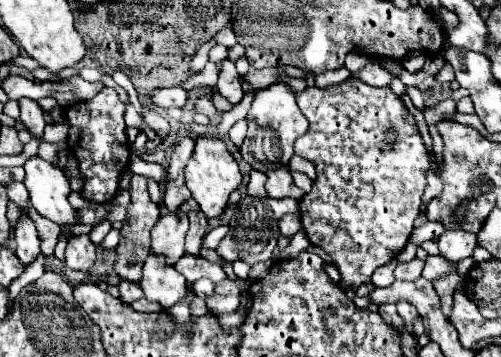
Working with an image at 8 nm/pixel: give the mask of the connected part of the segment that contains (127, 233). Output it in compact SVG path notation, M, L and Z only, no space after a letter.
M134 174L132 182L130 182L130 204L126 208L126 218L122 220L120 244L116 248L116 260L114 260L114 272L120 280L128 280L128 282L134 282L134 284L140 282L144 260L150 254L150 230L158 222L158 218L160 218L158 204L154 204L150 194L148 194L146 178Z

